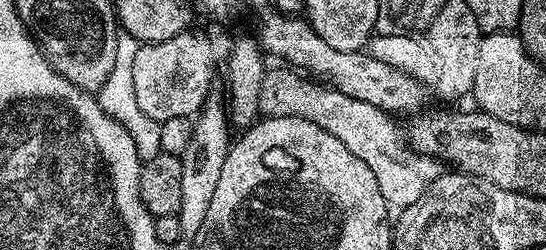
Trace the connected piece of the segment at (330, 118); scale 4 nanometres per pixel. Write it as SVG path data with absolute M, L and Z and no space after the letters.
M272 68L261 83L259 112L263 117L309 119L309 123L317 123L317 127L329 131L329 135L341 139L341 143L345 143L345 147L349 147L349 151L353 151L353 155L373 171L381 195L385 195L388 206L395 208L396 205L396 210L416 205L427 194L427 188L441 175L440 162L421 155L409 145L404 130L395 126L396 118L392 114L373 107L373 103L349 99L349 95L341 95L341 91L314 83L290 68L282 68Z

